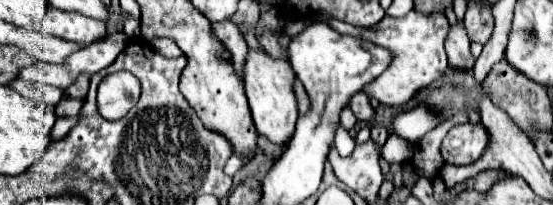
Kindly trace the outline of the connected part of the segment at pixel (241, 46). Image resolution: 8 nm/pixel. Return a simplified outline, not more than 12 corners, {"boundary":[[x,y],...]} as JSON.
{"boundary":[[228,20],[211,24],[211,33],[233,53],[241,73],[248,46],[238,26]]}

